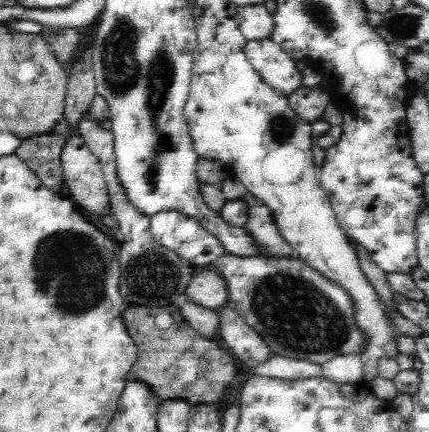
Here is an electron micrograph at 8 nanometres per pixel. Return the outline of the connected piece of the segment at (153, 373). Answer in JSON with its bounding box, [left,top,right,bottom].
[122,304,237,406]

